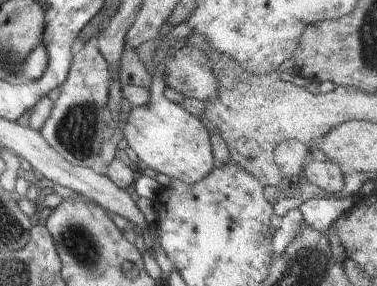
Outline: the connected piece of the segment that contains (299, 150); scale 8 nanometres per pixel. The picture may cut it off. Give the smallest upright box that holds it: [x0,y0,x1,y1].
[274,140,309,183]

